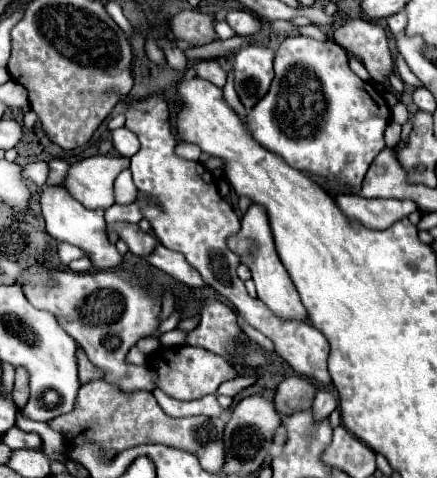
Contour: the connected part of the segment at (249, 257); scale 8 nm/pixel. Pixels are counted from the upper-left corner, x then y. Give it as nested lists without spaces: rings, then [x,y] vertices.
[[[250,205],[250,209],[242,217],[240,231],[236,235],[228,237],[228,247],[250,269],[252,281],[254,281],[256,291],[258,291],[258,299],[264,301],[274,315],[278,315],[284,321],[306,321],[308,319],[308,311],[302,305],[294,285],[290,283],[290,277],[286,273],[286,269],[282,267],[282,263],[280,263],[280,259],[274,251],[272,231],[270,231],[270,225],[268,225],[268,219],[266,219],[266,211],[262,207]]]

